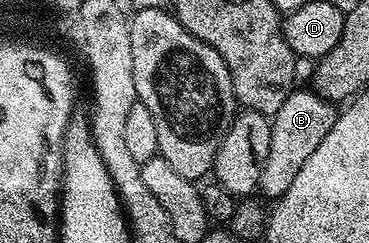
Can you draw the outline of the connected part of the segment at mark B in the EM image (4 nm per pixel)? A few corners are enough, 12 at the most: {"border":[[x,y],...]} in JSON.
{"border":[[295,89],[272,115],[261,195],[276,201],[331,133],[338,108]]}

